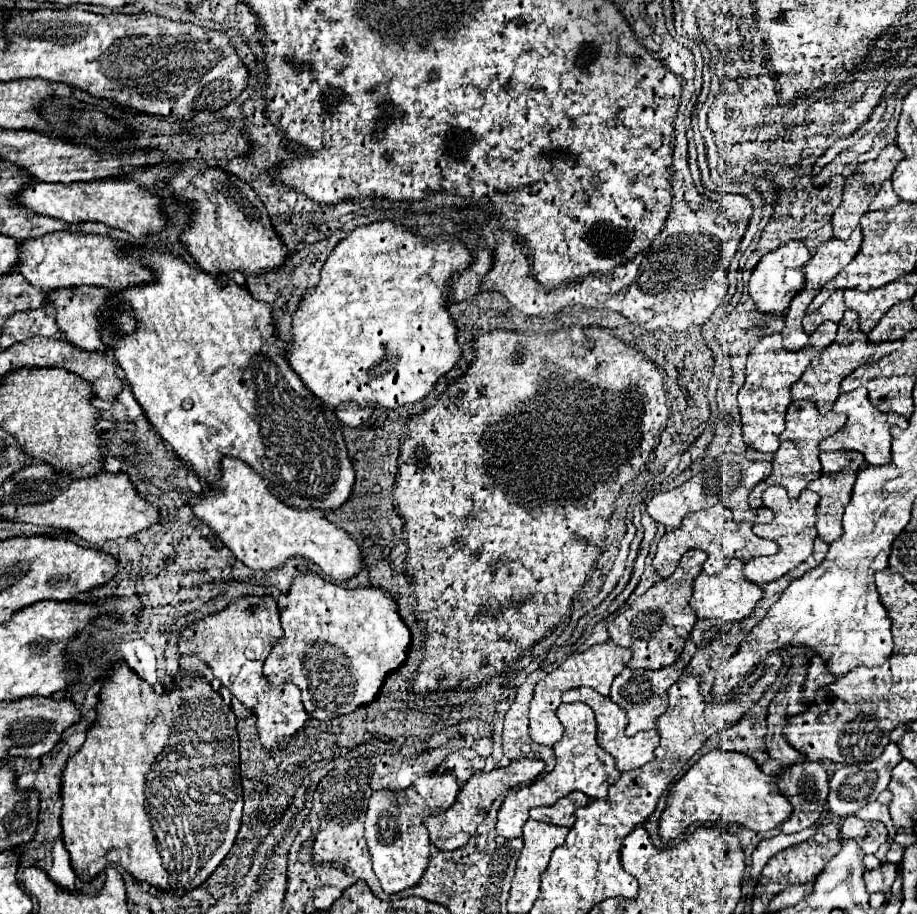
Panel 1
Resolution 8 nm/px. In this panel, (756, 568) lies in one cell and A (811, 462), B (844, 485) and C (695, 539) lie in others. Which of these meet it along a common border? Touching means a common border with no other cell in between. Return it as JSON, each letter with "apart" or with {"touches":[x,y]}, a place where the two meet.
{"A":{"touches":[785,489]},"B":{"touches":[816,508]},"C":{"touches":[766,538]}}

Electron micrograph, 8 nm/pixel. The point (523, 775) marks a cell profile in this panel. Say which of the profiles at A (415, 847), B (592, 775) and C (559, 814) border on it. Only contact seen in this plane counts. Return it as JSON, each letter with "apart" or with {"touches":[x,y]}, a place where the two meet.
{"A":{"touches":[437,814]},"B":{"touches":[522,786]},"C":"apart"}

